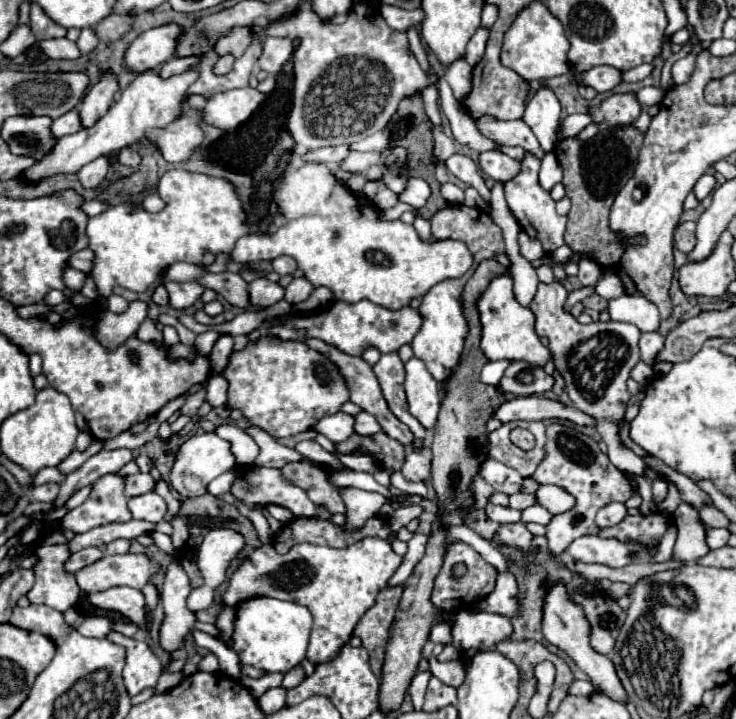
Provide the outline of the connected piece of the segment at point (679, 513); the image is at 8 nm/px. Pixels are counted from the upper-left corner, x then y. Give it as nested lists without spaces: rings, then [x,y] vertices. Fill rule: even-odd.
[[[681,504],[673,512],[673,520],[679,530],[673,558],[685,560],[685,562],[695,562],[701,556],[705,556],[709,552],[709,546],[705,542],[705,526],[699,518],[699,510],[691,504]]]

